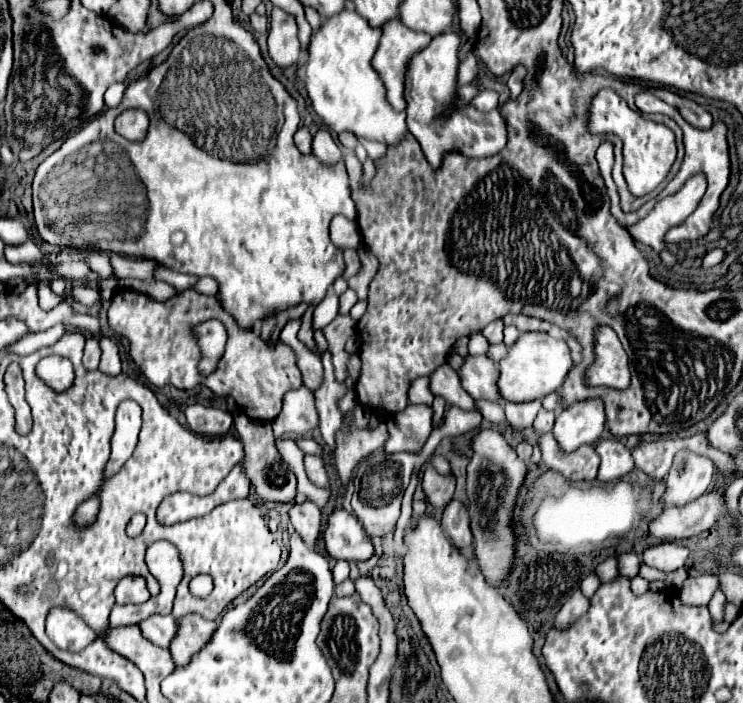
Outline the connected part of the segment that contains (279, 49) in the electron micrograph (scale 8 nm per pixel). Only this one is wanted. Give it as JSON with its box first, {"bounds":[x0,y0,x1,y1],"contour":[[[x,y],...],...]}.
{"bounds":[268,7,300,69],"contour":[[[274,7],[270,15],[268,53],[270,53],[270,59],[282,69],[296,65],[300,59],[296,19],[294,15],[282,11],[280,7]]]}

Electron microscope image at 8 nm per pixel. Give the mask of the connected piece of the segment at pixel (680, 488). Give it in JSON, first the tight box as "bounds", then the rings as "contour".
{"bounds":[662,451,714,507],"contour":[[[678,451],[666,479],[666,493],[662,495],[662,503],[666,507],[690,503],[710,487],[712,477],[714,463],[708,457],[692,451]]]}

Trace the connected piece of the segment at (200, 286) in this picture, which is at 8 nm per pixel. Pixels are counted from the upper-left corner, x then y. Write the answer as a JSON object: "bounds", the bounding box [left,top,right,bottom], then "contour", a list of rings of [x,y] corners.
{"bounds":[193,277,218,296],"contour":[[[203,277],[198,280],[198,283],[194,285],[193,289],[199,293],[204,293],[205,295],[218,296],[218,281],[212,277]]]}

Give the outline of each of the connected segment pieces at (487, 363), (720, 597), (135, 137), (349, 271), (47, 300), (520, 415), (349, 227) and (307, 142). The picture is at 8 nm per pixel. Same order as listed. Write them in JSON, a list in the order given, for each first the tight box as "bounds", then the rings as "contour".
[{"bounds":[460,357,500,401],"contour":[[[466,357],[464,365],[460,367],[460,379],[462,387],[474,397],[474,399],[488,399],[488,401],[500,401],[498,391],[498,377],[500,371],[494,361],[488,357]]]},{"bounds":[708,591,726,623],"contour":[[[716,591],[716,595],[712,597],[712,601],[708,603],[708,609],[710,609],[710,615],[712,615],[712,621],[714,623],[722,623],[724,621],[724,607],[726,607],[726,597],[722,591]]]},{"bounds":[116,109,149,141],"contour":[[[130,109],[130,111],[124,111],[118,121],[116,121],[116,131],[126,137],[128,141],[140,141],[144,139],[144,133],[149,127],[149,117],[144,115],[144,111],[140,109]]]},{"bounds":[344,249,360,279],"contour":[[[348,249],[344,251],[344,261],[346,261],[346,271],[344,271],[344,277],[350,279],[358,269],[360,269],[360,259],[358,259],[358,253],[354,249]]]},{"bounds":[26,277,62,311],"contour":[[[26,277],[28,283],[38,283],[38,297],[40,297],[40,307],[44,311],[54,309],[58,303],[62,303],[62,295],[56,295],[50,291],[50,283],[48,281],[38,281],[34,277]]]},{"bounds":[504,399,542,429],"contour":[[[542,399],[528,401],[528,403],[510,403],[510,401],[504,403],[508,425],[512,425],[514,429],[532,427],[540,409],[542,409]]]},{"bounds":[329,215,362,249],"contour":[[[336,215],[329,227],[331,241],[340,249],[362,247],[362,235],[355,220]]]},{"bounds":[294,127,312,155],"contour":[[[306,127],[298,129],[298,133],[294,135],[294,141],[296,141],[296,147],[302,151],[303,155],[307,155],[311,152],[312,148],[312,135]]]}]

